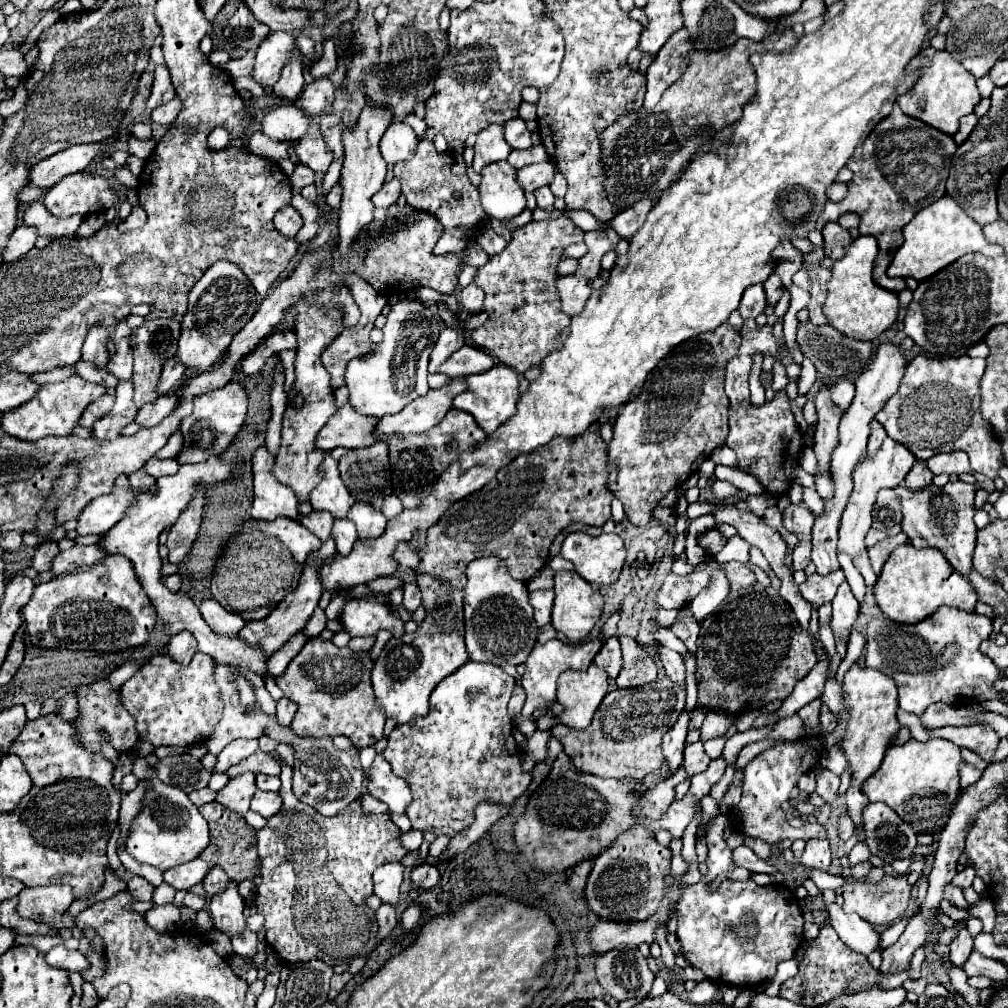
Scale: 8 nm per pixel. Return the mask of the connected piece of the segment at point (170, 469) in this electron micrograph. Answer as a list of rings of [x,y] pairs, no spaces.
[[[150,457],[144,463],[144,471],[152,477],[162,477],[162,475],[174,475],[178,469],[178,461],[176,459],[158,459],[158,457]]]

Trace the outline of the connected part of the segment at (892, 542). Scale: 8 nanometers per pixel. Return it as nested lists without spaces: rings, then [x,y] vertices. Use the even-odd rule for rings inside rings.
[[[898,533],[896,537],[888,537],[888,539],[884,539],[884,541],[876,543],[874,547],[870,547],[870,549],[868,549],[870,565],[872,565],[872,569],[874,569],[874,573],[876,573],[876,575],[880,575],[882,565],[886,563],[888,555],[890,555],[898,545],[902,545],[902,543],[908,543],[908,537],[906,537],[904,533]]]

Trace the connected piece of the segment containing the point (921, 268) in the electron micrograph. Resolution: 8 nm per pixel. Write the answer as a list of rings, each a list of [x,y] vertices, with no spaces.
[[[944,195],[936,203],[924,207],[924,211],[914,215],[914,219],[902,229],[902,233],[904,233],[904,243],[896,251],[888,267],[888,275],[914,277],[916,281],[934,275],[936,271],[944,269],[946,265],[950,265],[952,261],[960,259],[966,253],[976,253],[976,251],[984,253],[990,245],[984,239],[982,225],[972,221],[972,217],[968,217],[950,195]]]

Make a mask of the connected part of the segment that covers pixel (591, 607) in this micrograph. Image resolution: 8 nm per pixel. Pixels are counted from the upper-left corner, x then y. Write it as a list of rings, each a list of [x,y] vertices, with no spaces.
[[[558,571],[554,573],[554,593],[556,593],[556,599],[554,599],[554,609],[552,609],[552,627],[564,633],[566,639],[572,643],[584,641],[602,615],[604,599],[598,587],[592,587],[588,581],[576,575],[576,571]]]

